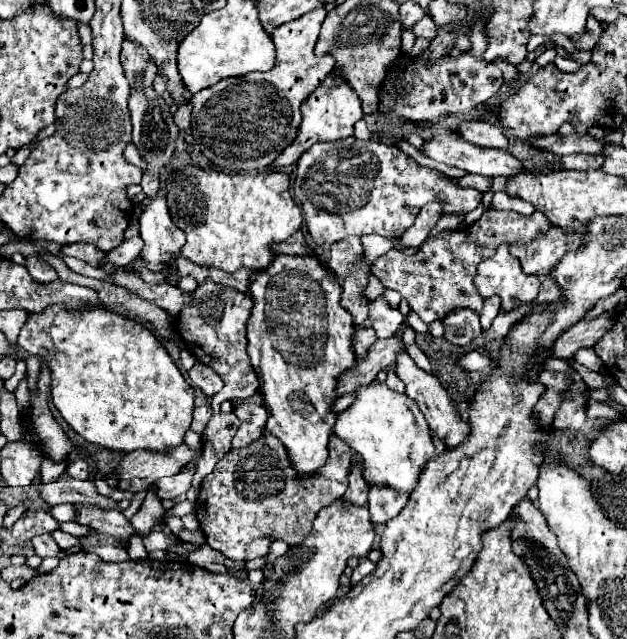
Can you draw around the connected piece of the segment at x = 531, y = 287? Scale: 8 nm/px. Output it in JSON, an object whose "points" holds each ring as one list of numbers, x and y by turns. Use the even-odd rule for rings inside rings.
{"points":[[509,245,499,247,499,251,479,263,475,275,475,287,483,299,497,295,501,299,501,311,513,309,513,303,531,303,539,293,541,279,529,277,517,271,517,259,509,255]]}

